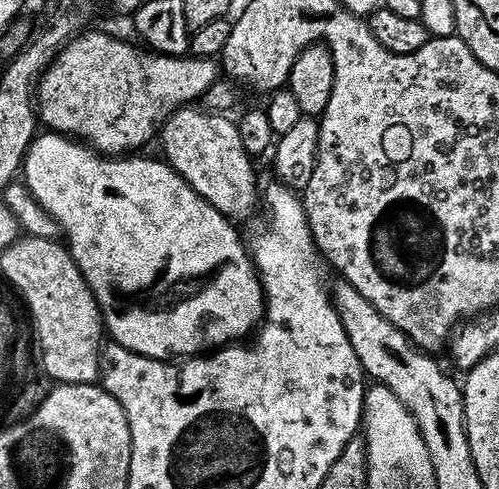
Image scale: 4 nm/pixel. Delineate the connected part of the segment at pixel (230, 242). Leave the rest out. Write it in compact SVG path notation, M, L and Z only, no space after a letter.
M41 132L29 145L29 151L26 152L23 163L25 187L29 189L37 203L57 221L63 238L65 234L64 241L67 243L69 254L75 260L81 275L87 280L97 301L97 307L101 309L103 326L108 337L110 334L113 337L110 339L116 345L148 358L188 360L202 352L212 352L252 335L258 329L265 313L265 299L261 293L261 279L257 268L249 257L246 243L237 235L237 230L233 227L236 225L224 214L220 214L210 202L203 200L203 196L199 196L199 192L195 192L191 184L187 184L187 180L180 178L168 162L160 157L157 157L158 159L137 157L141 156L105 157L80 140L74 140L56 132Z

